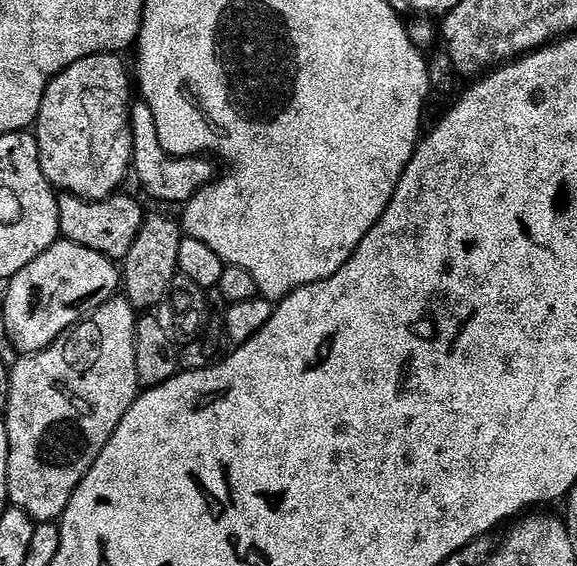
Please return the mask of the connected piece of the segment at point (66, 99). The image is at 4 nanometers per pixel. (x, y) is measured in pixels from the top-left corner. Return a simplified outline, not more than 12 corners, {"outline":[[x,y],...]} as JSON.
{"outline":[[124,58],[51,79],[34,126],[51,186],[119,191],[133,161]]}

